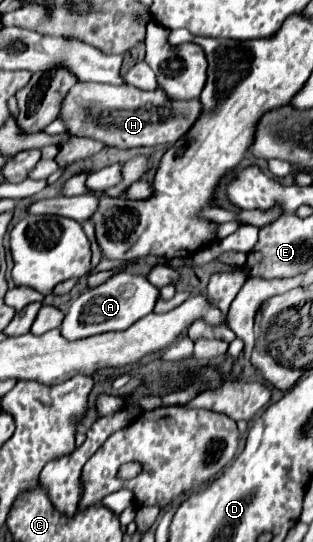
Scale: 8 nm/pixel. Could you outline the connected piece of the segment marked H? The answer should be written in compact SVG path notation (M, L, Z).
M78 82L64 98L60 118L74 136L88 136L116 148L174 144L200 116L200 98L168 100L162 88L144 92L132 86L106 86Z

